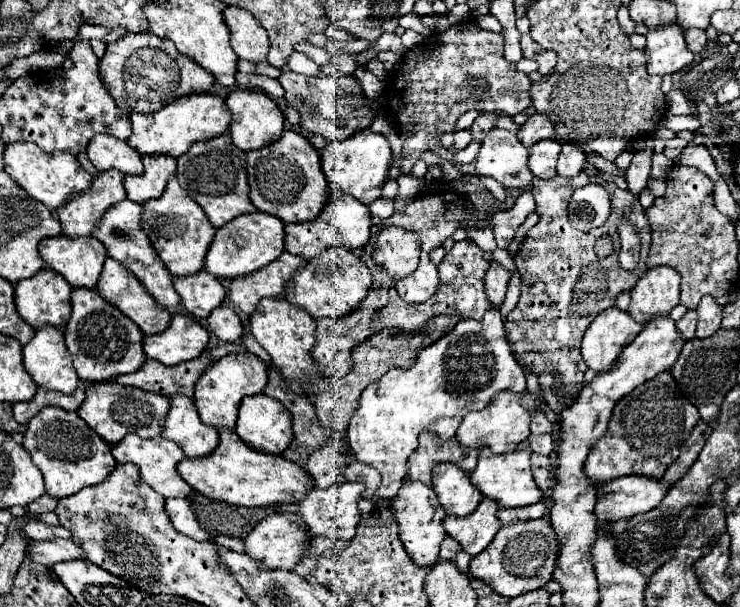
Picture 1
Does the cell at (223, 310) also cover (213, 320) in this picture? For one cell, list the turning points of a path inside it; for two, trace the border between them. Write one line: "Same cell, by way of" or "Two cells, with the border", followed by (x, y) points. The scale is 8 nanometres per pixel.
Same cell, by way of (218, 316)

